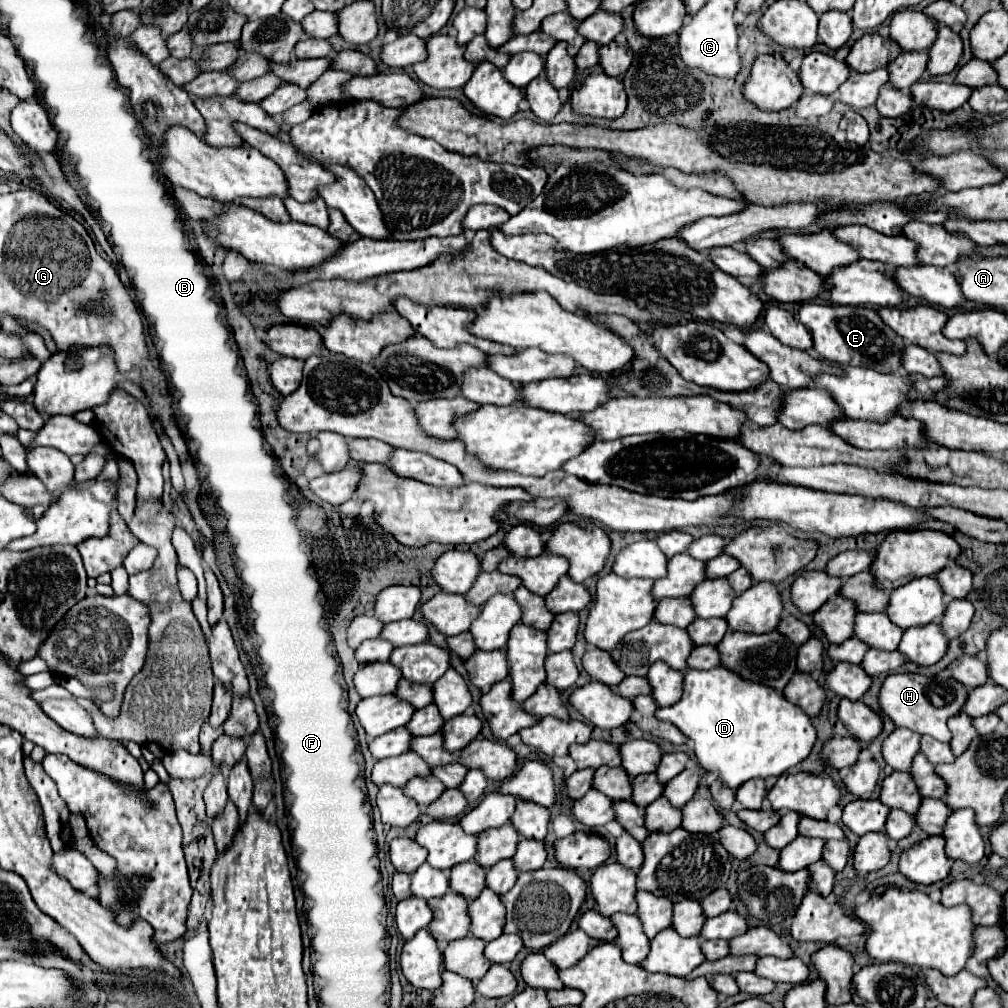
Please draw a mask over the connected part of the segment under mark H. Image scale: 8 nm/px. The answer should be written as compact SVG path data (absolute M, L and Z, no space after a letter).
M947 672L937 676L923 674L889 674L879 692L879 704L883 712L895 722L895 726L905 726L919 734L929 734L941 742L949 742L951 730L947 728L947 720L953 714L959 714L965 706L969 690L955 682Z

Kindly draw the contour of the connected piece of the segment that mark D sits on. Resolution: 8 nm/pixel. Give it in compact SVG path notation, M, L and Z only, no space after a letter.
M725 666L713 670L685 672L683 698L667 708L657 710L657 718L675 724L693 744L703 770L719 772L729 788L739 788L751 778L781 776L805 760L817 740L813 720L793 706L781 692L741 678Z

